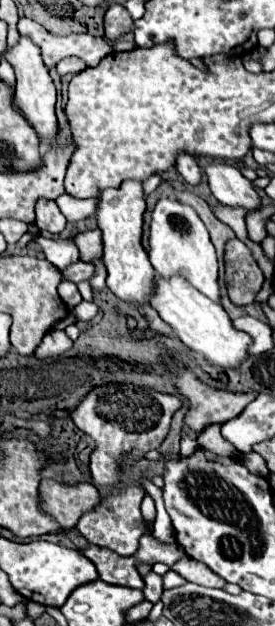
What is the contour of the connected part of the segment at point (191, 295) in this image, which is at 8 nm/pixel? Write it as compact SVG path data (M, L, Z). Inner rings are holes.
M157 276L155 288L157 288L157 292L149 300L151 306L175 330L175 334L187 348L203 354L207 358L207 362L211 362L215 366L221 366L221 368L239 368L241 366L241 362L249 356L253 338L247 332L237 330L233 326L233 320L223 310L223 306L219 306L211 298L203 296L199 290L195 290L191 284L187 284L187 280L181 280L181 278L163 280L161 276Z

